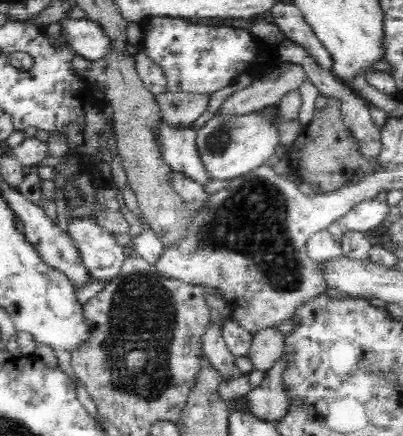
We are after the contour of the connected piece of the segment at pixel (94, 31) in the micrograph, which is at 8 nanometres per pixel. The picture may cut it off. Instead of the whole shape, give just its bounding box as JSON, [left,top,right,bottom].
[60,16,110,60]

